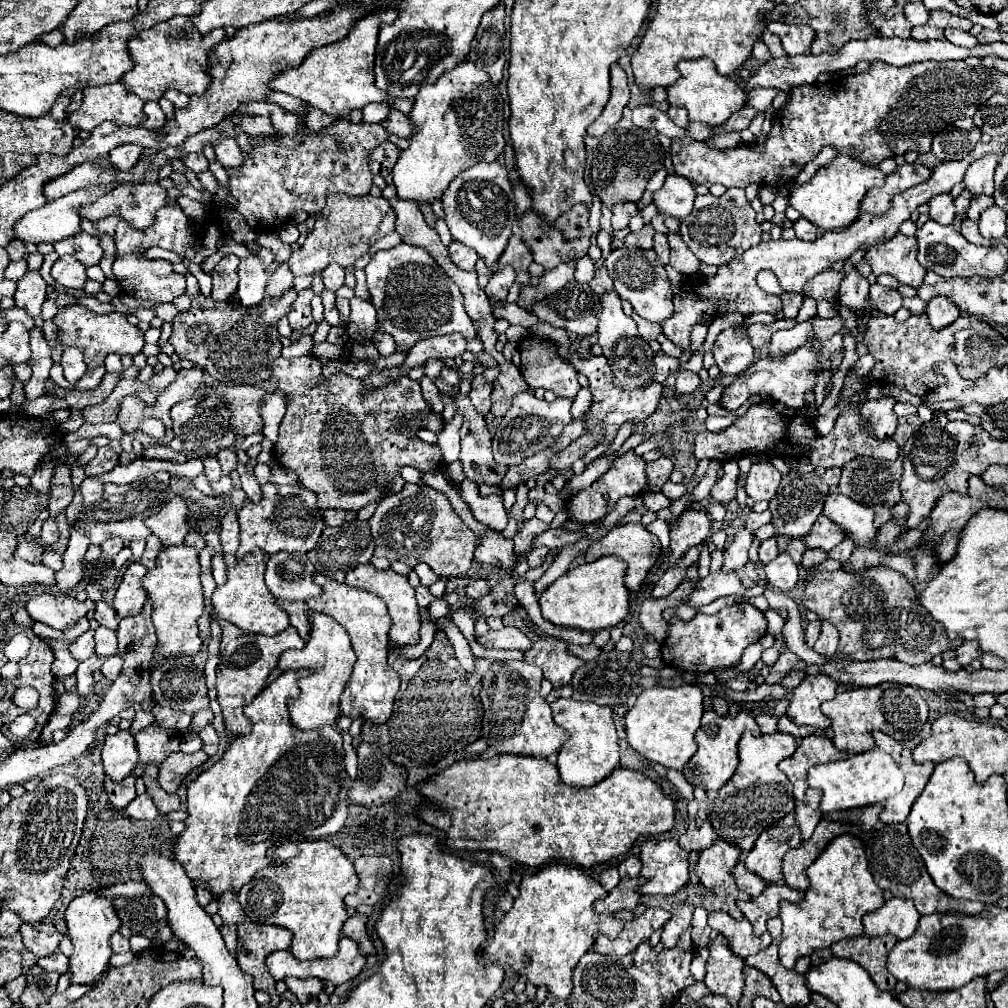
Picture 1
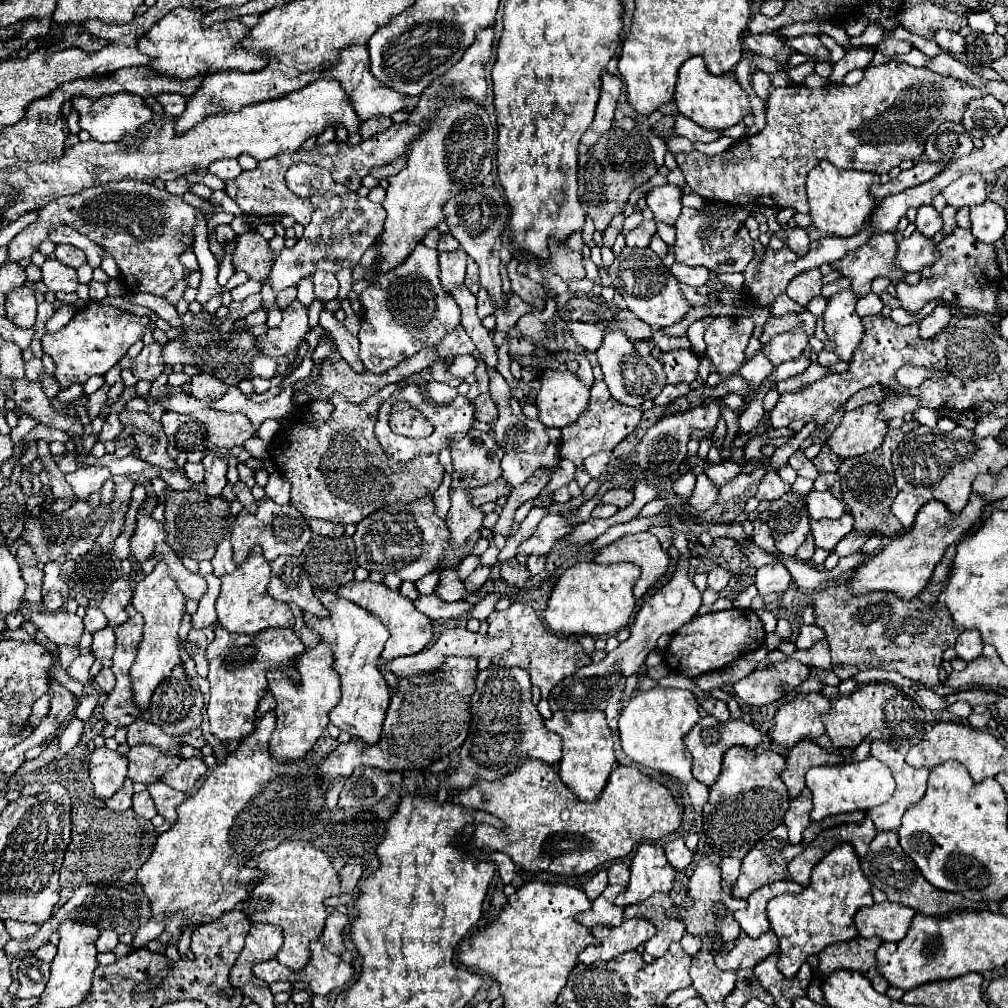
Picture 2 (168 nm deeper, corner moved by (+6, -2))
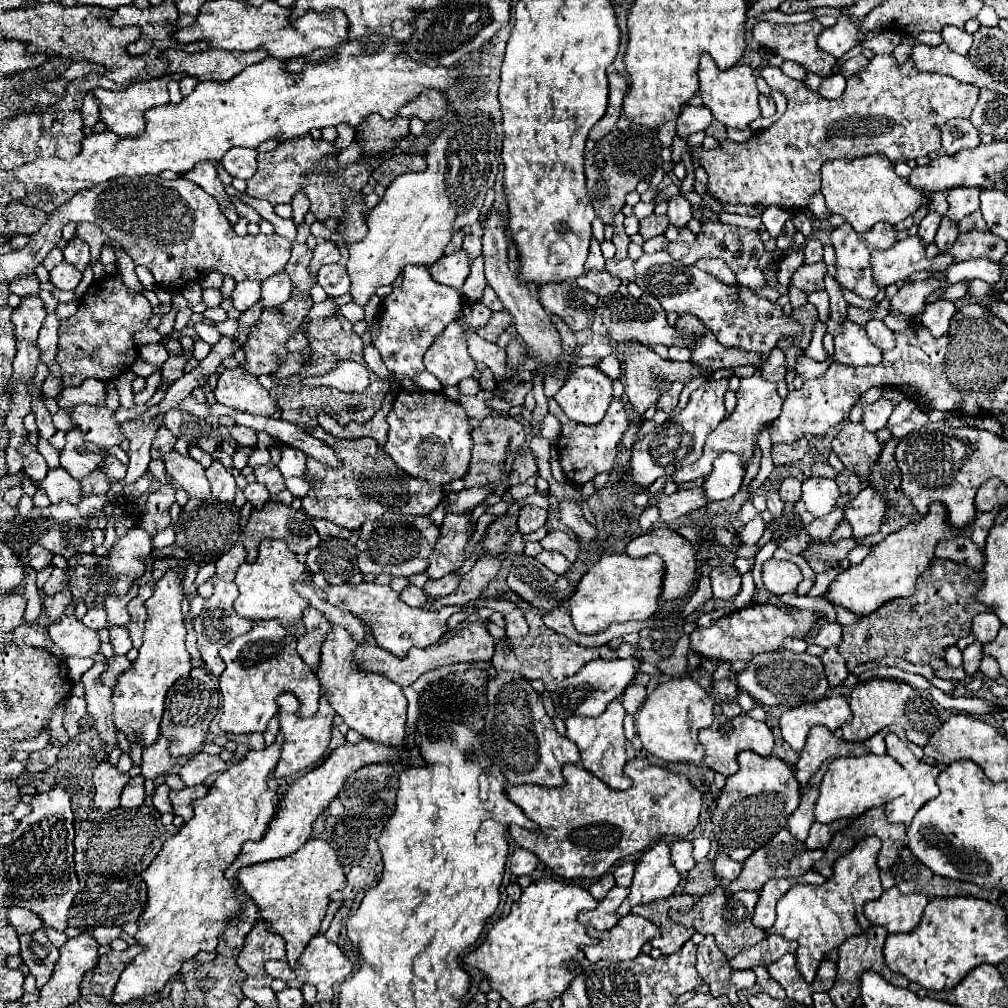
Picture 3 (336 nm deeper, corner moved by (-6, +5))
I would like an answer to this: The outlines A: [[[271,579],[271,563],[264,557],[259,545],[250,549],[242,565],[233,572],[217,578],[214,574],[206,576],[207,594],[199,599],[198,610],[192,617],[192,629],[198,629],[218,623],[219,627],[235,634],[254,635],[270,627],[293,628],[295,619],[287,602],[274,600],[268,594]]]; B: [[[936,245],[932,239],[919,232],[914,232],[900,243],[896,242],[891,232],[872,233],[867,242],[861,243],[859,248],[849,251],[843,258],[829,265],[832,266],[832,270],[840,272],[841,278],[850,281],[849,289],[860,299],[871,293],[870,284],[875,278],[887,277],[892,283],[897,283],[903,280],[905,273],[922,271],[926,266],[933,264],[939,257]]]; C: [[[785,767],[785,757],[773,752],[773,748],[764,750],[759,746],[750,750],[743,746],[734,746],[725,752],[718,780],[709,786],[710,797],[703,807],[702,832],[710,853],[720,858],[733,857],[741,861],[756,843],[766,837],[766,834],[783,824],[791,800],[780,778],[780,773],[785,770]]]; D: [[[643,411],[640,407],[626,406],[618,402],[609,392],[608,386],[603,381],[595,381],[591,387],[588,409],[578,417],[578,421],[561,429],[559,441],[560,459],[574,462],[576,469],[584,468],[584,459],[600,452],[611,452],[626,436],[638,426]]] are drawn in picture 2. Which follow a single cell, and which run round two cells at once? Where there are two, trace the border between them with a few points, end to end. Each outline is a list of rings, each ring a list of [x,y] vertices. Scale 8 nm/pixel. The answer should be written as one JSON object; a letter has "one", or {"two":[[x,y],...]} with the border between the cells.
{"A":{"two":[[221,578],[214,605],[217,622]]},"B":{"two":[[898,243],[890,264],[904,273]]},"C":"one","D":"one"}

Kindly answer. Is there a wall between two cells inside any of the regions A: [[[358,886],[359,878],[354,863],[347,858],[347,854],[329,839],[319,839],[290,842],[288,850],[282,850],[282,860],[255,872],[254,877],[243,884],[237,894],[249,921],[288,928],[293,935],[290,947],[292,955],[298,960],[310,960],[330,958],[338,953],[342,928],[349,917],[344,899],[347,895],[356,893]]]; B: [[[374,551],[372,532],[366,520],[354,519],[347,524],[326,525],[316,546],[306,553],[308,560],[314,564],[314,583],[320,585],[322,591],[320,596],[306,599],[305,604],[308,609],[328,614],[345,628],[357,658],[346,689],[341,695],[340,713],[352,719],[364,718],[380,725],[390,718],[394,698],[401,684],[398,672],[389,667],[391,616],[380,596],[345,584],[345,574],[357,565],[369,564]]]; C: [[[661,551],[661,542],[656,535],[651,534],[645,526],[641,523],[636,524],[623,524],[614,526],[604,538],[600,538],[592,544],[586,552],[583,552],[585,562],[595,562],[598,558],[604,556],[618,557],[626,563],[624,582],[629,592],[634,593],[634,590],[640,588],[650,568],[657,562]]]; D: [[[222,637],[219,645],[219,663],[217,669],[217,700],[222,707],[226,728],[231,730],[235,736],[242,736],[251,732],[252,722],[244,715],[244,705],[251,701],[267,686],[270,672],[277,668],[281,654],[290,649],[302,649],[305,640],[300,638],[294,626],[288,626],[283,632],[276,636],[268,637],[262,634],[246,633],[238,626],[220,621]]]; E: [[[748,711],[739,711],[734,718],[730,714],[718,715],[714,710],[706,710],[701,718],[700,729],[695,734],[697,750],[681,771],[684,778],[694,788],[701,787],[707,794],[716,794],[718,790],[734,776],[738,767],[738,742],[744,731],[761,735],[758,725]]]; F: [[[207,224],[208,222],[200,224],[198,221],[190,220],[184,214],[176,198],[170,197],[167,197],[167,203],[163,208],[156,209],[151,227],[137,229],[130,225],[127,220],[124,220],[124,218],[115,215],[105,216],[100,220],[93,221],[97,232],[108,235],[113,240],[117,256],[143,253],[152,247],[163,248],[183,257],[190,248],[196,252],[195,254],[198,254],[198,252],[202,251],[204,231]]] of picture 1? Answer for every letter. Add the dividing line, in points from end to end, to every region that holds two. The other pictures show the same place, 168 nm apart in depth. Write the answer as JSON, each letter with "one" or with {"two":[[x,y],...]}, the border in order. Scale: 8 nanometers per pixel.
{"A":"one","B":{"two":[[315,573],[321,573],[344,583]]},"C":"one","D":"one","E":"one","F":"one"}

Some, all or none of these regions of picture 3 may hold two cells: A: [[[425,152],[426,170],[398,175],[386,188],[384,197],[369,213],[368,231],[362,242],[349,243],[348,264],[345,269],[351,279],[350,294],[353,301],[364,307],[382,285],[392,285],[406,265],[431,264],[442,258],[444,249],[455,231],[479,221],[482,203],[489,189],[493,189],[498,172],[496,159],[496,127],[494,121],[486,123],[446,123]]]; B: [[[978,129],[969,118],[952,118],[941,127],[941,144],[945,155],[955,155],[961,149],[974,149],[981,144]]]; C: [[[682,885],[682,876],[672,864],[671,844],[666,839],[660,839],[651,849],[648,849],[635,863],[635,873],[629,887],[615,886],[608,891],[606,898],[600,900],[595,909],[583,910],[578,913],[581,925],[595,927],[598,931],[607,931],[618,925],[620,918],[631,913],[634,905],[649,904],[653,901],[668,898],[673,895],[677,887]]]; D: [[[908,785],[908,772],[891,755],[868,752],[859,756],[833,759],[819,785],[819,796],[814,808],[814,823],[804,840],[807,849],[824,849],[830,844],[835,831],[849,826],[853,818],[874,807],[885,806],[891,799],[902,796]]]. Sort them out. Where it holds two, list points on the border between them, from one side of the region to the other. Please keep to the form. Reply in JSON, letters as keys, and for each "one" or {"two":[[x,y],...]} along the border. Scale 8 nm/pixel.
{"A":"one","B":"one","C":{"two":[[629,887],[628,893],[616,909],[621,917]]},"D":{"two":[[851,819],[849,817],[842,817],[829,822],[814,820]]}}

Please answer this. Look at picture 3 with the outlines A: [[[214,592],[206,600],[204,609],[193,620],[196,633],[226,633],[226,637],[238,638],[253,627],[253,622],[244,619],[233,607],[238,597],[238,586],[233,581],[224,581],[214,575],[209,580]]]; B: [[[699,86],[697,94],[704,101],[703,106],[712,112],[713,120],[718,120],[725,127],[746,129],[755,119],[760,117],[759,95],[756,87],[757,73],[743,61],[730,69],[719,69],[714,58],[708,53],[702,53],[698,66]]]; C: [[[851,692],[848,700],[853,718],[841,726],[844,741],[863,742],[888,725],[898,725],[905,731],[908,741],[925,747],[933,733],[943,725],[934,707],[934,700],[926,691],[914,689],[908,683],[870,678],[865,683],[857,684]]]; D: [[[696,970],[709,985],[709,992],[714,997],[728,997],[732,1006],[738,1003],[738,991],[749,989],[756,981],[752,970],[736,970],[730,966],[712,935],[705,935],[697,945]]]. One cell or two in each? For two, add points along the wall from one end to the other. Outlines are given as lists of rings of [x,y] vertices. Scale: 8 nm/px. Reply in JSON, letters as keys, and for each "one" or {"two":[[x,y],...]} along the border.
{"A":"one","B":"one","C":"one","D":"one"}

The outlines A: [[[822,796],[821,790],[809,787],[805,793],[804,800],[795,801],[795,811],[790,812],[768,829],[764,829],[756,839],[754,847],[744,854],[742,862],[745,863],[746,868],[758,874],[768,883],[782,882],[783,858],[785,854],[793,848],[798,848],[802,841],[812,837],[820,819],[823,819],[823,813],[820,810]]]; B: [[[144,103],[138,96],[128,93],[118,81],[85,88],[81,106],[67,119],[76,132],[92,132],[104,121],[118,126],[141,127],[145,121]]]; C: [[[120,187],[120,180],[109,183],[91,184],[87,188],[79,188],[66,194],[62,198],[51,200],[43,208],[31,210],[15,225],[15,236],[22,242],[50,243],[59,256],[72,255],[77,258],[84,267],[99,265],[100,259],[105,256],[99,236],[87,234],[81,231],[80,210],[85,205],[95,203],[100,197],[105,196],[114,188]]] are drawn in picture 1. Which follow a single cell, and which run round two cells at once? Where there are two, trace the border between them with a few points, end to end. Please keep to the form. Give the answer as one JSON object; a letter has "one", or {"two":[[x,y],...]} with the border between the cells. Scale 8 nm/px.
{"A":{"two":[[795,810],[795,820],[802,840]]},"B":"one","C":{"two":[[80,231],[59,239],[52,244]]}}

